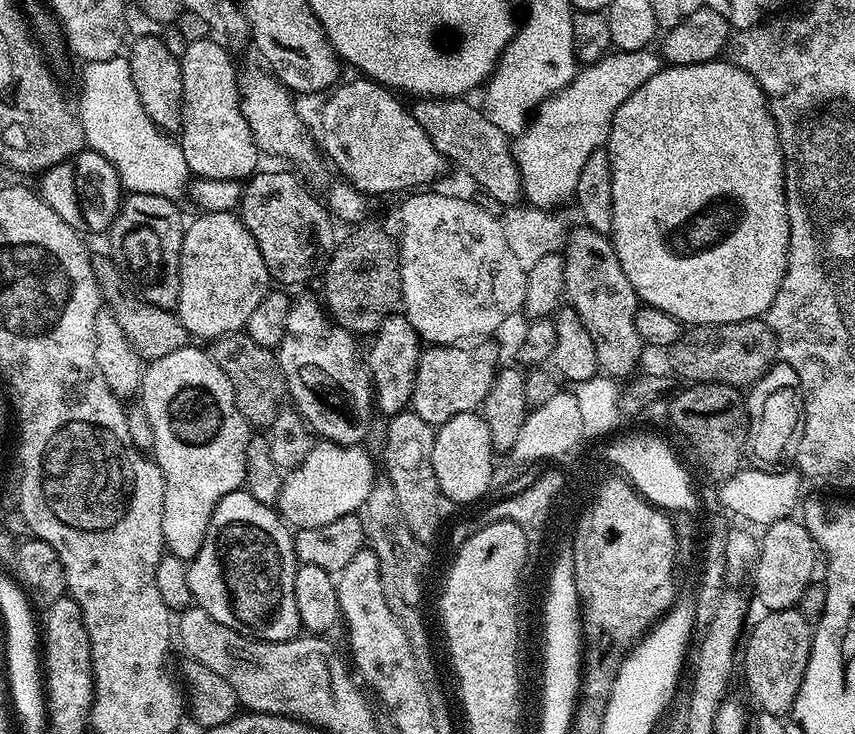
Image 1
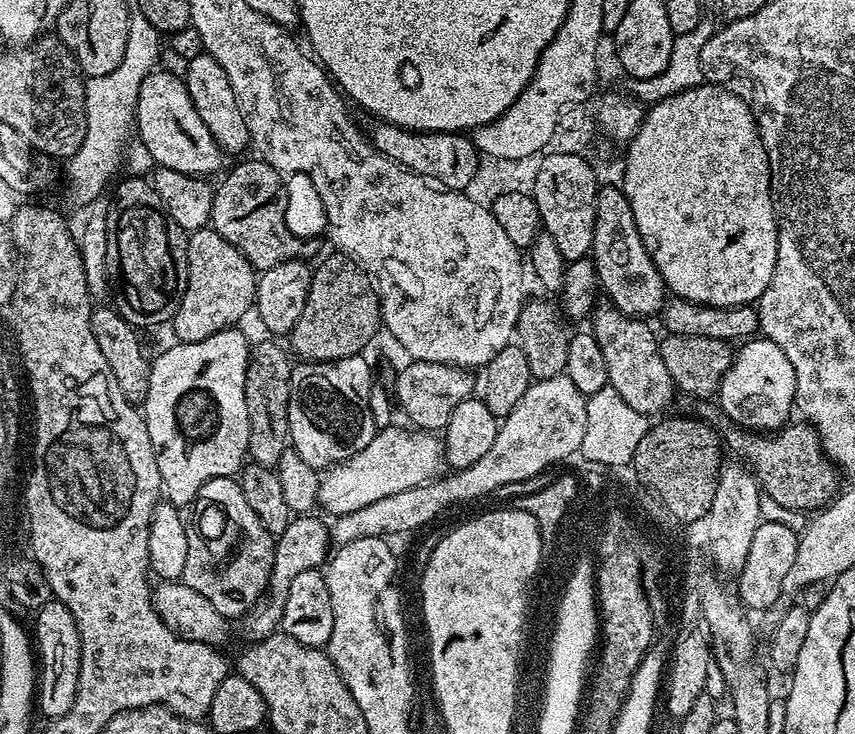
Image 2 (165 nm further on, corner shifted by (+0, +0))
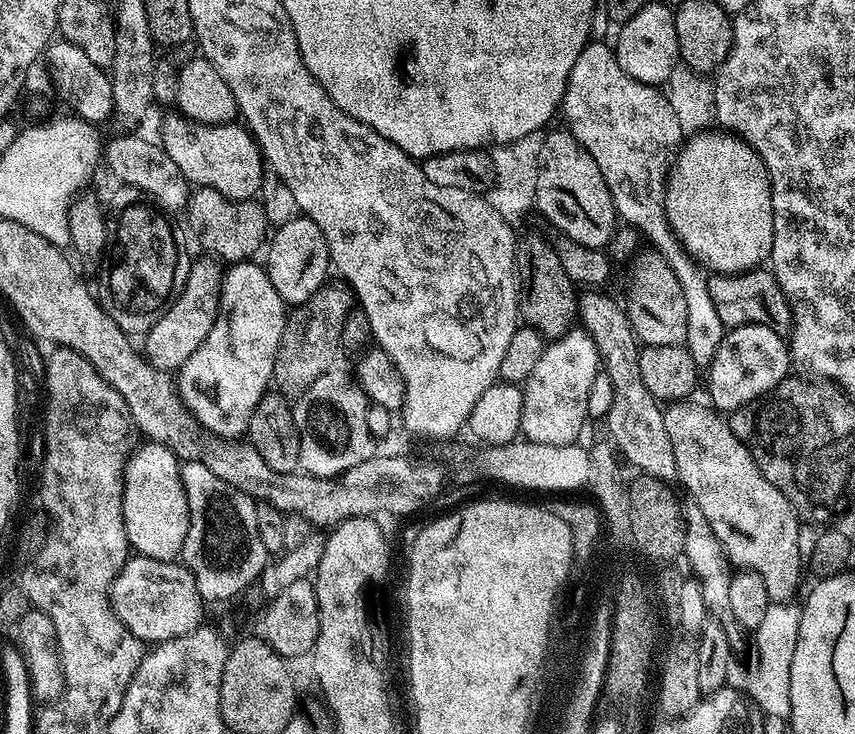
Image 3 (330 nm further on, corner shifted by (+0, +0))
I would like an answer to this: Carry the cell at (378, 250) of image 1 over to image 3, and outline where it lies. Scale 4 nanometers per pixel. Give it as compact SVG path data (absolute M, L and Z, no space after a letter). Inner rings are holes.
M325 283L324 287L316 291L305 304L297 304L287 313L272 371L275 391L284 397L301 396L310 386L314 386L314 382L318 382L322 374L333 371L335 364L332 363L335 362L336 355L342 352L343 328L346 326L348 316L351 316L354 311L354 293L351 287L343 283L340 283L341 285L332 283Z

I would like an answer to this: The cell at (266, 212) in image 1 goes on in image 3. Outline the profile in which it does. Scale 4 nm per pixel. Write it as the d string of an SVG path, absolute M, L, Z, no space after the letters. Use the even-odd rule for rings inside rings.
M197 187L191 193L186 217L188 216L189 222L192 223L193 230L200 235L200 244L208 251L205 253L215 254L224 262L251 261L255 257L252 255L260 247L260 251L265 247L270 236L268 216L258 201L256 198L231 200L218 194L218 190Z

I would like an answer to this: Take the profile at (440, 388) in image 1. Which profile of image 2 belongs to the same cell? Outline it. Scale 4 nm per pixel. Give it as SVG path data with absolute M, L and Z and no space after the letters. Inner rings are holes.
M412 360L396 373L394 400L399 411L401 408L408 415L409 425L420 430L442 430L450 422L454 406L473 399L477 388L477 377L469 369L456 368L453 364Z

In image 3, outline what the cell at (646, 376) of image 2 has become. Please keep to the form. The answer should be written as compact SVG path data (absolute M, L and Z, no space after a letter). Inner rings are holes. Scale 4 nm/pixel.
M695 399L678 400L669 403L664 408L664 421L666 422L666 434L670 434L670 446L674 446L674 462L676 463L676 474L679 483L684 483L684 488L689 492L691 503L698 506L698 510L702 510L702 514L706 514L706 522L710 522L710 530L714 530L714 534L718 538L718 542L724 547L724 552L728 555L729 561L737 569L747 570L758 574L758 578L762 578L762 582L766 582L766 594L769 601L776 606L784 606L796 596L796 591L800 588L800 568L802 572L802 561L798 552L798 532L801 521L798 519L796 512L790 506L790 502L782 495L777 488L771 484L762 474L762 470L758 470L758 466L754 462L754 458L748 453L748 448L734 434L734 430L730 430L727 419L721 413L717 412L711 406L703 408L700 404L695 404Z

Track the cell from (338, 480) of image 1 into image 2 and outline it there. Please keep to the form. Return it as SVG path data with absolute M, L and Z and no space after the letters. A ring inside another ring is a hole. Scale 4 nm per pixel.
M389 426L379 429L368 445L349 460L334 464L320 478L321 509L332 512L333 517L362 510L378 498L390 498L390 494L399 494L401 490L410 490L425 483L429 478L441 475L445 467L446 455L441 441L436 440L431 431L409 430L407 427ZM412 431L412 432L407 432Z

